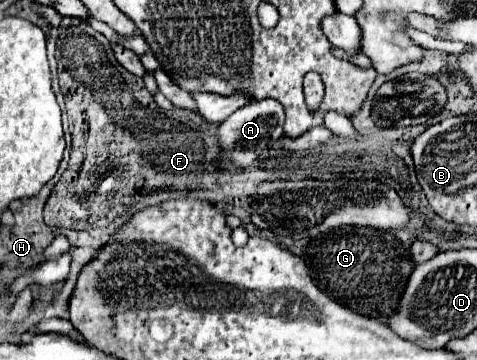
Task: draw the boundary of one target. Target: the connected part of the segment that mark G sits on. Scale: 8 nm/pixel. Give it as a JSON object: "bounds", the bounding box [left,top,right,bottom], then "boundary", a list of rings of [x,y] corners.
{"bounds":[305,227,415,321],"boundary":[[[339,227],[317,237],[305,249],[305,263],[321,291],[325,291],[329,297],[333,297],[345,307],[361,315],[381,317],[381,321],[387,321],[389,315],[395,311],[401,299],[401,293],[405,289],[405,283],[415,269],[415,263],[409,259],[409,251],[393,235],[379,233],[379,229],[373,229],[373,227]]]}

